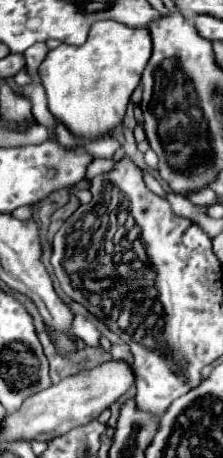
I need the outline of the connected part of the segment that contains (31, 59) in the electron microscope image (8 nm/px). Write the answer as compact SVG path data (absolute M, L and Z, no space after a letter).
M35 43L33 47L29 47L27 51L25 51L25 59L27 59L27 73L31 75L31 77L37 77L37 67L41 65L41 61L45 59L45 55L47 55L47 47L45 47L45 43Z

